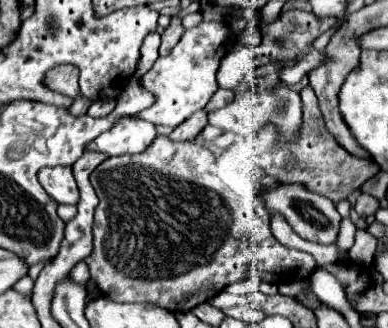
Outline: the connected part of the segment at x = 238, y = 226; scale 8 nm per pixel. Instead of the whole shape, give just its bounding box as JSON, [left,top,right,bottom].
[85,128,317,312]

